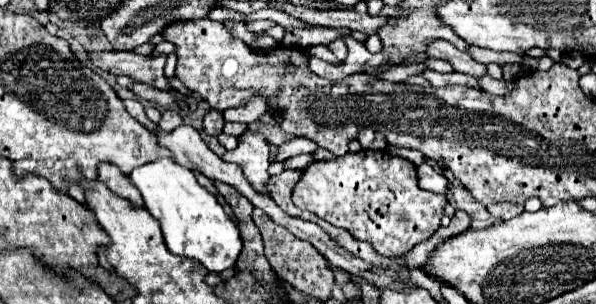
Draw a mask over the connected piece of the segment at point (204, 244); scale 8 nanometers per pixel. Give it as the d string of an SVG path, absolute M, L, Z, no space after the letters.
M159 158L137 166L129 174L129 180L141 192L149 214L159 220L165 244L173 254L199 260L209 272L223 272L235 266L243 248L239 230L223 212L215 196L199 186L189 168L177 164L173 158Z

